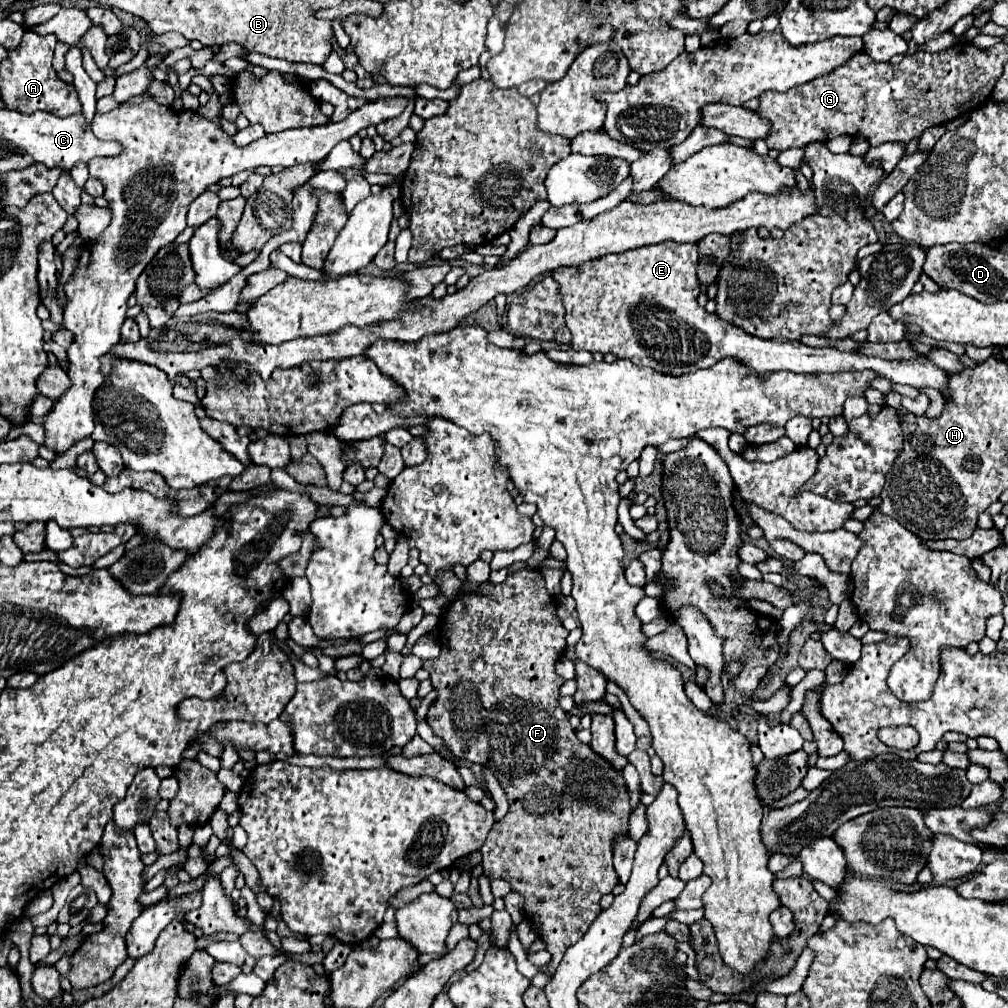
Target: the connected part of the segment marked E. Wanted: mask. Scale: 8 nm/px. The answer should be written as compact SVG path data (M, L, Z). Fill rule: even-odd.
M663 241L659 245L585 261L577 267L555 269L553 277L561 285L567 327L573 335L571 347L589 353L613 353L617 359L631 359L635 365L653 367L659 373L671 375L691 373L711 367L725 357L735 357L759 373L843 373L853 369L873 369L881 377L899 385L911 385L917 389L933 387L941 395L949 393L949 375L923 357L909 361L883 361L879 357L841 353L831 347L813 349L801 341L789 341L783 337L761 339L719 319L715 313L707 313L697 303L697 295L701 293L697 259L695 245ZM637 325L643 325L643 333L657 333L655 339L641 339Z

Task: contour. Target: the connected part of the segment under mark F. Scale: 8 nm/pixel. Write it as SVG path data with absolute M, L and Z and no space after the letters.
M537 569L517 571L499 585L485 583L479 595L459 595L451 601L451 605L445 609L445 613L439 619L439 629L441 629L441 635L443 635L443 649L441 649L437 659L423 661L423 669L427 669L431 673L431 683L439 691L439 697L435 699L435 703L429 707L429 713L427 713L427 721L433 729L433 733L443 739L443 743L447 745L447 749L455 757L465 757L467 761L487 765L487 769L497 777L497 781L501 783L501 787L507 795L509 811L503 817L503 821L497 821L491 827L491 833L487 835L487 841L481 847L481 855L483 855L481 865L483 865L483 871L485 871L489 881L497 879L497 877L507 879L511 883L513 891L517 891L525 897L525 915L529 915L527 919L537 925L539 937L545 941L547 951L553 957L551 963L547 967L539 969L539 971L549 971L549 973L555 973L555 969L557 969L559 961L563 959L565 951L575 941L579 941L579 937L583 937L583 933L589 929L589 925L597 919L597 915L601 913L599 899L605 893L611 893L611 889L619 883L619 877L613 869L613 843L619 837L627 837L627 833L629 833L629 815L631 815L629 789L627 789L627 783L623 779L623 773L613 769L613 765L605 757L601 757L597 753L581 753L579 751L579 747L583 747L583 745L577 739L575 729L569 723L569 715L559 707L559 687L563 685L563 679L555 673L555 663L565 653L567 629L561 625L555 611L557 611L555 599L547 593L543 575Z

